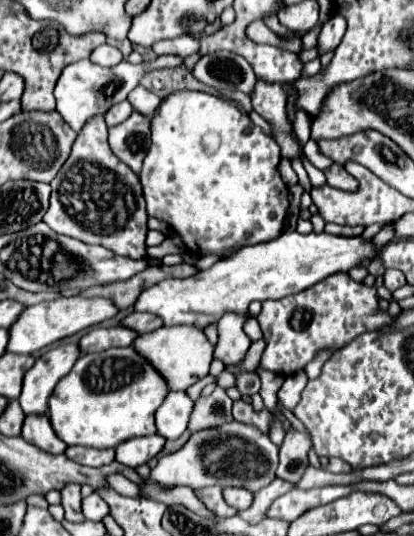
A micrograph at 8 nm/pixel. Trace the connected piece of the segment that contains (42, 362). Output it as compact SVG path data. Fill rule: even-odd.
M68 343L52 347L36 359L36 363L24 375L20 395L24 415L44 415L48 411L48 397L52 395L52 389L66 373L70 373L78 357L78 347Z

